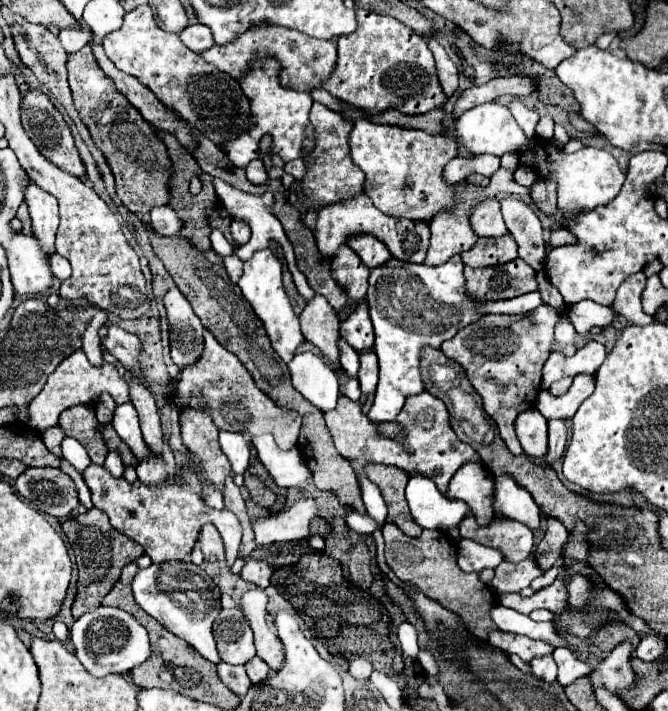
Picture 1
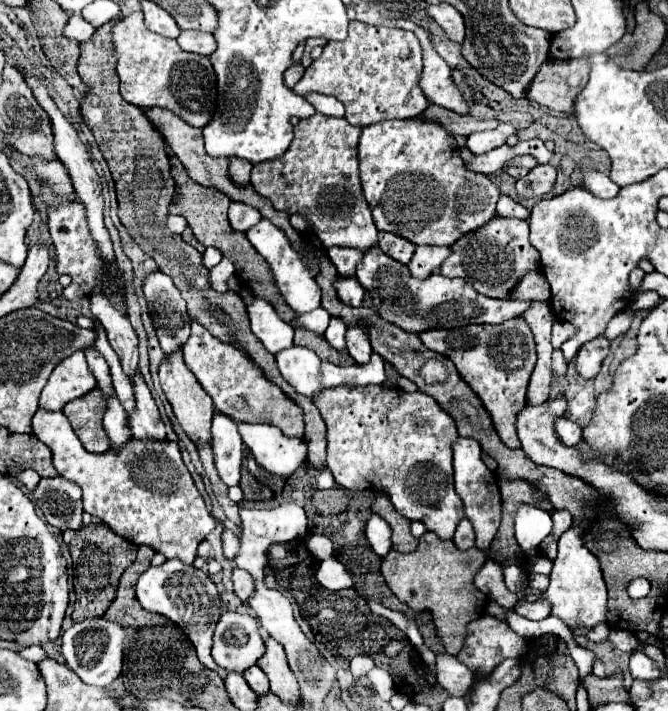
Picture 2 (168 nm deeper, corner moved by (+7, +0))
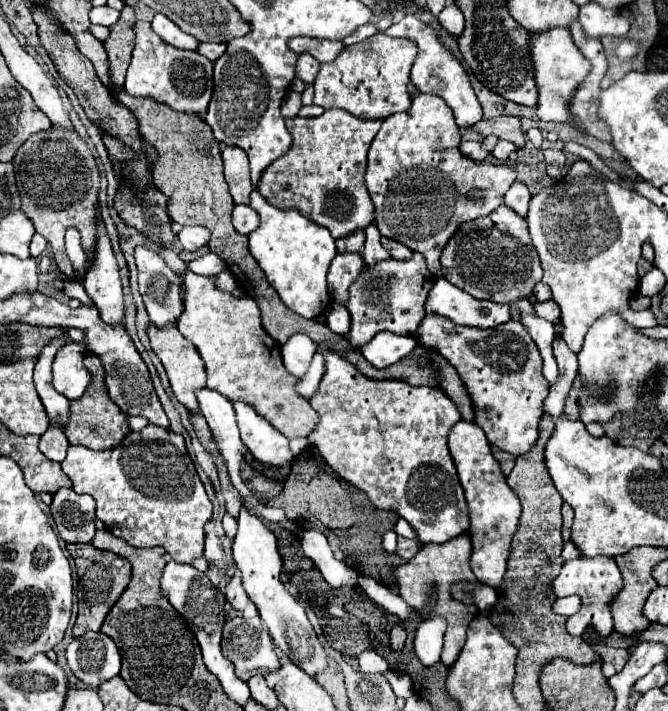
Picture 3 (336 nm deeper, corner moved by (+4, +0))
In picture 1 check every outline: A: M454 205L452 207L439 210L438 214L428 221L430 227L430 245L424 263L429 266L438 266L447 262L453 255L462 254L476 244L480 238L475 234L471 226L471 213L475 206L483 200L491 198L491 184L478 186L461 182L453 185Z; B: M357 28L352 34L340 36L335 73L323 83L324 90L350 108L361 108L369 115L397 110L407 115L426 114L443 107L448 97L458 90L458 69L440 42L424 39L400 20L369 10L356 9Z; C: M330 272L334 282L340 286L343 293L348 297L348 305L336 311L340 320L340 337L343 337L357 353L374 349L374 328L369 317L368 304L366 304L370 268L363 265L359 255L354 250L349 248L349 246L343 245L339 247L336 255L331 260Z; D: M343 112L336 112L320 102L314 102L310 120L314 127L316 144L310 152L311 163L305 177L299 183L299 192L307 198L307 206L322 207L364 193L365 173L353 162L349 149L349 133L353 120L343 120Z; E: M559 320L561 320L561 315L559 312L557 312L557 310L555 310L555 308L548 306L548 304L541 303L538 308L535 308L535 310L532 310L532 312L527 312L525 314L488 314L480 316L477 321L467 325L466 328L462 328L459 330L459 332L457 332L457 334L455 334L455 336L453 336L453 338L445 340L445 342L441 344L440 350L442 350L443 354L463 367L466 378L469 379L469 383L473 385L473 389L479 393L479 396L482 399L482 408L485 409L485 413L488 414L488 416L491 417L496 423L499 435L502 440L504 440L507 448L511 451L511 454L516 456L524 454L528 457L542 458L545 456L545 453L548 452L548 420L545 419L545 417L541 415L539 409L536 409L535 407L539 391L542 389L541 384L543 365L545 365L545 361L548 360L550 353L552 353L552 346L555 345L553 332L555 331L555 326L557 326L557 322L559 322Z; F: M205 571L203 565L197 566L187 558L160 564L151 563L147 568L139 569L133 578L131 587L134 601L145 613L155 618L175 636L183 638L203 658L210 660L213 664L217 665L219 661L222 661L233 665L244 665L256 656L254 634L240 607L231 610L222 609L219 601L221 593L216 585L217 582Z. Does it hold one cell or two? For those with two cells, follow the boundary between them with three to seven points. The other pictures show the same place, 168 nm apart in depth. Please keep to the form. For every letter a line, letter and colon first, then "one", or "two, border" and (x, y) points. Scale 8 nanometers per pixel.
A: one
B: two, border (427, 40), (428, 48), (433, 56), (439, 85), (448, 96)
C: two, border (365, 301), (345, 321), (340, 323)
D: one
E: two, border (534, 408), (525, 409), (513, 422), (515, 435), (523, 453)
F: two, border (222, 609), (215, 616), (211, 625), (220, 660)

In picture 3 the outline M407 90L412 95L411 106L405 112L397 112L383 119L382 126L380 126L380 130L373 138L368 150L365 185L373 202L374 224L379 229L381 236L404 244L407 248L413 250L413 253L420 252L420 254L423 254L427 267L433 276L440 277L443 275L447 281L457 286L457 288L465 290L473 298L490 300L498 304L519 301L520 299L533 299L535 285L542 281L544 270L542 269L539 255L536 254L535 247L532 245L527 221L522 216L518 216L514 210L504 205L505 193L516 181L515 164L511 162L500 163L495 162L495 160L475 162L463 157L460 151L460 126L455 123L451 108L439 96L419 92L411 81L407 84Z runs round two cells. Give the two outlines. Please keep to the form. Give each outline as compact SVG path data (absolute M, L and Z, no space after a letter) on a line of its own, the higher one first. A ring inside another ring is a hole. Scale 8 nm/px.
M411 81L407 84L407 90L409 90L410 95L412 95L412 103L409 109L405 112L391 114L388 118L383 119L379 132L377 132L375 138L373 138L371 142L366 162L365 185L369 191L371 201L373 202L374 224L377 226L377 229L379 229L381 236L404 244L407 248L413 250L413 253L420 252L420 254L423 254L424 260L426 260L427 267L429 271L431 271L431 274L440 277L442 275L442 268L439 261L443 248L445 248L447 242L449 242L453 237L453 234L455 234L455 231L464 223L489 216L489 214L497 210L500 205L504 205L505 193L507 193L507 190L509 190L511 185L516 181L516 167L515 164L511 162L500 163L495 162L495 160L475 162L469 158L463 157L463 154L461 154L460 151L460 126L455 123L451 108L449 108L449 106L445 104L445 101L443 101L442 98L439 98L439 96L419 92L417 87L415 87Z
M500 205L489 216L464 223L443 248L439 262L442 275L451 284L465 290L473 298L490 300L498 304L533 299L535 285L542 281L544 274L539 255L532 245L527 221L506 205Z

